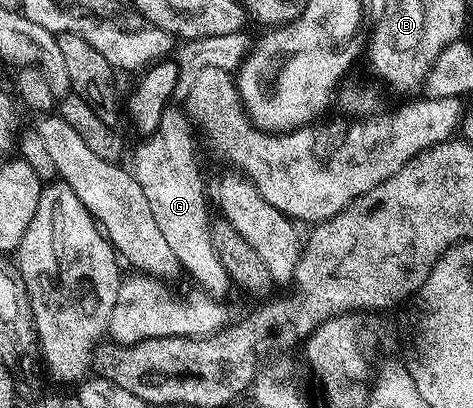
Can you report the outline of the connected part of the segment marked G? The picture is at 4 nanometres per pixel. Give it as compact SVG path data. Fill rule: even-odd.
M177 107L167 108L157 130L141 141L135 153L133 174L180 268L186 274L188 272L209 296L217 299L225 296L233 284L213 248L211 216L207 211L203 179L195 159L191 123L188 116L180 111Z

